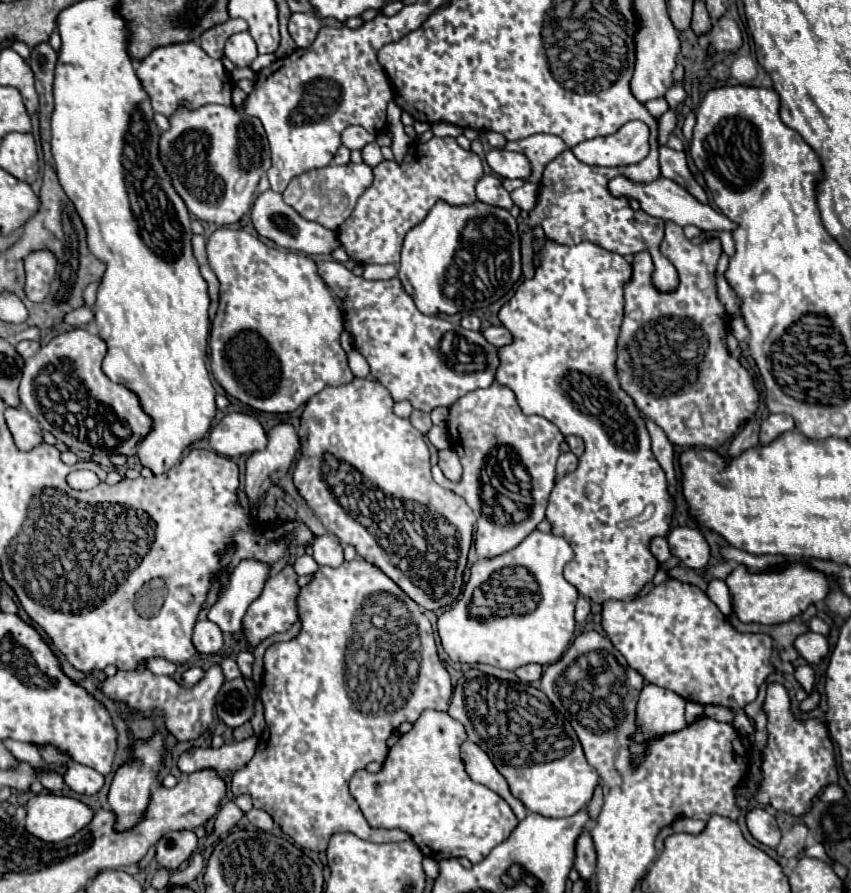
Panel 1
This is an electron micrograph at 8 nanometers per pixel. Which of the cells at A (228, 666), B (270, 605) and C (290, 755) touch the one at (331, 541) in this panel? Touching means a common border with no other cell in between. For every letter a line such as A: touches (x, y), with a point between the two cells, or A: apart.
A: apart
B: apart
C: touches (331, 567)

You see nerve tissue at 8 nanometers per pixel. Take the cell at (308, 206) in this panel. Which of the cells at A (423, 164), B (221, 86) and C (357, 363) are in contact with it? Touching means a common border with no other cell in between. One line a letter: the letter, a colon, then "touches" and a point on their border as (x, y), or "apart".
A: touches (357, 199)
B: apart
C: apart

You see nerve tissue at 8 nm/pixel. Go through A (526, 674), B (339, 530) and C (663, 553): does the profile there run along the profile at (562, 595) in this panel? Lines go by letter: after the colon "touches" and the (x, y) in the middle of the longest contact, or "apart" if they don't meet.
A: touches (530, 663)
B: touches (459, 596)
C: apart

